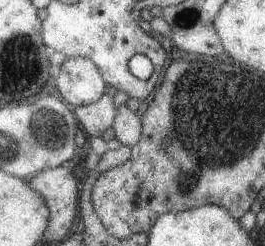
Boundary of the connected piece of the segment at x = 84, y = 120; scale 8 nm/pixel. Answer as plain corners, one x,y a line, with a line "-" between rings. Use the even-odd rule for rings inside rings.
108,88
98,101
75,108
81,129
87,137
102,137
115,124
118,115
116,93
116,89

